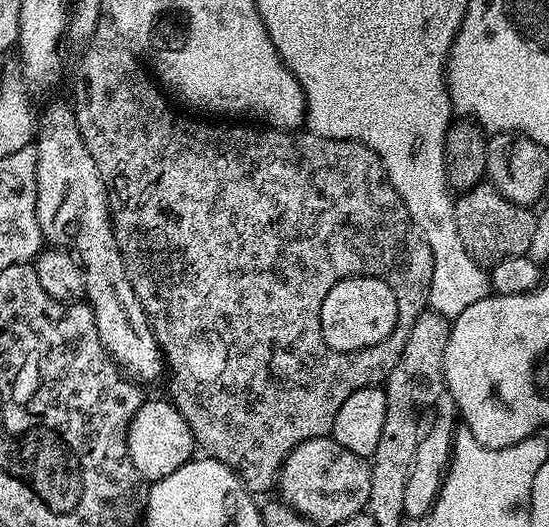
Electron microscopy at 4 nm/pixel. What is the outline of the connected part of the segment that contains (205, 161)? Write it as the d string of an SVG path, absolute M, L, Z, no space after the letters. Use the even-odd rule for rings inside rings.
M107 16L101 17L96 23L94 36L90 36L83 50L84 55L76 66L74 109L78 132L82 132L86 152L90 152L90 156L94 156L94 164L98 164L98 172L108 193L112 231L120 246L126 276L134 288L134 296L138 296L146 312L170 374L172 370L172 379L168 382L168 390L172 393L170 401L186 420L197 447L207 457L234 470L253 495L261 496L271 486L273 489L277 485L282 464L295 446L311 438L327 438L331 435L334 416L338 416L338 408L342 408L343 402L351 394L367 386L387 383L390 372L394 372L398 360L402 360L402 352L406 348L406 340L410 340L410 328L414 328L414 320L418 320L418 316L429 309L428 297L434 280L434 256L426 240L412 223L410 212L406 212L402 196L398 196L398 192L390 184L382 160L366 144L318 136L304 128L274 130L260 124L227 126L224 123L227 121L224 120L187 118L186 115L172 110L165 91L153 81L149 71L128 47L126 40L122 40L118 28L114 28L112 19ZM357 276L381 278L392 289L398 304L398 318L386 340L370 348L342 352L330 348L330 344L326 344L322 336L322 300L326 300L326 292L330 292L334 284Z

